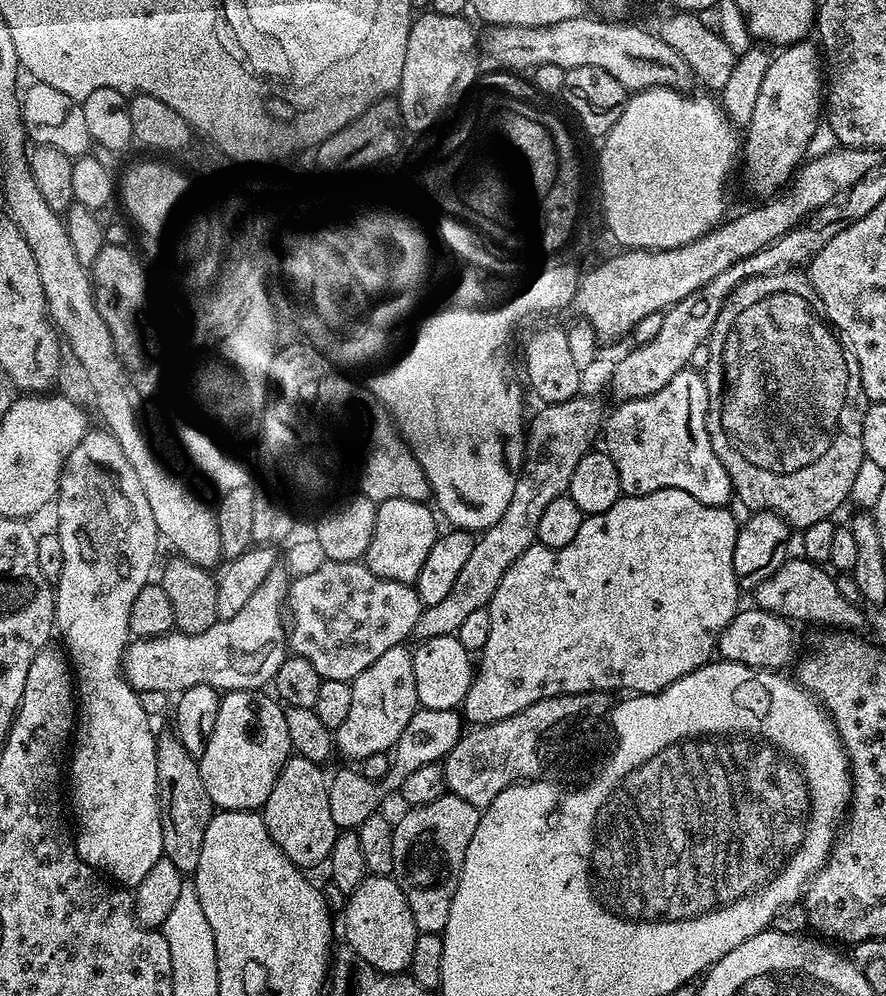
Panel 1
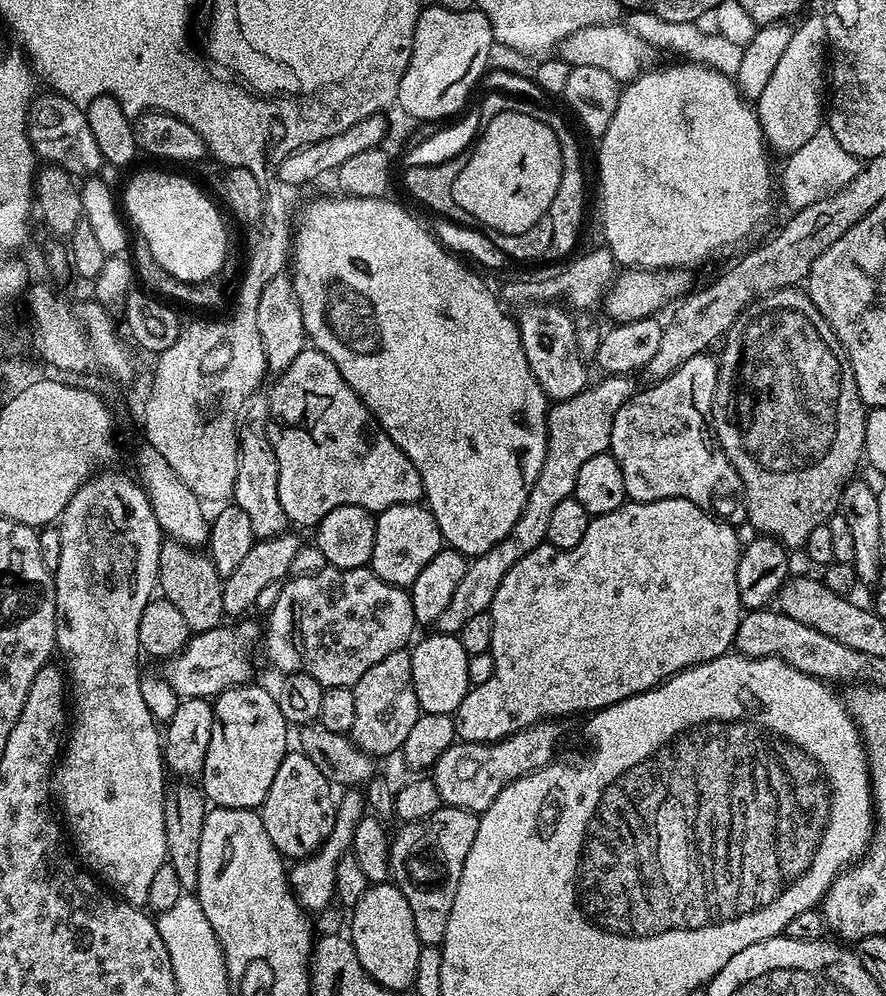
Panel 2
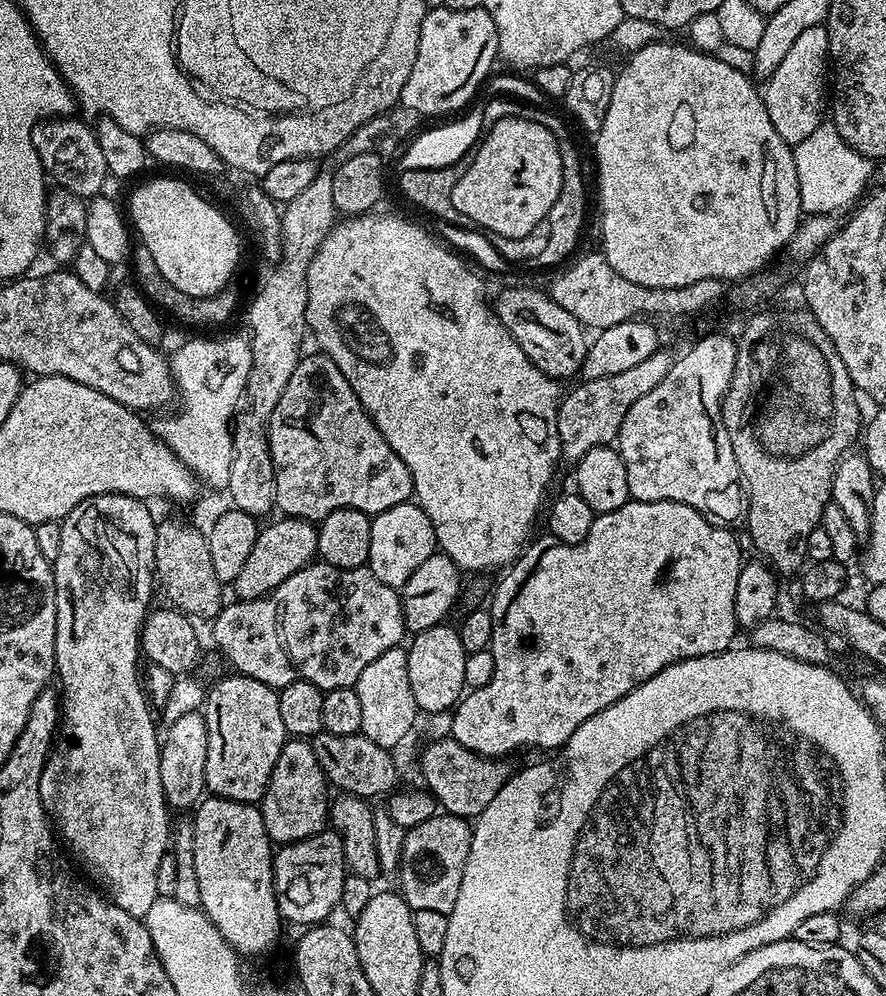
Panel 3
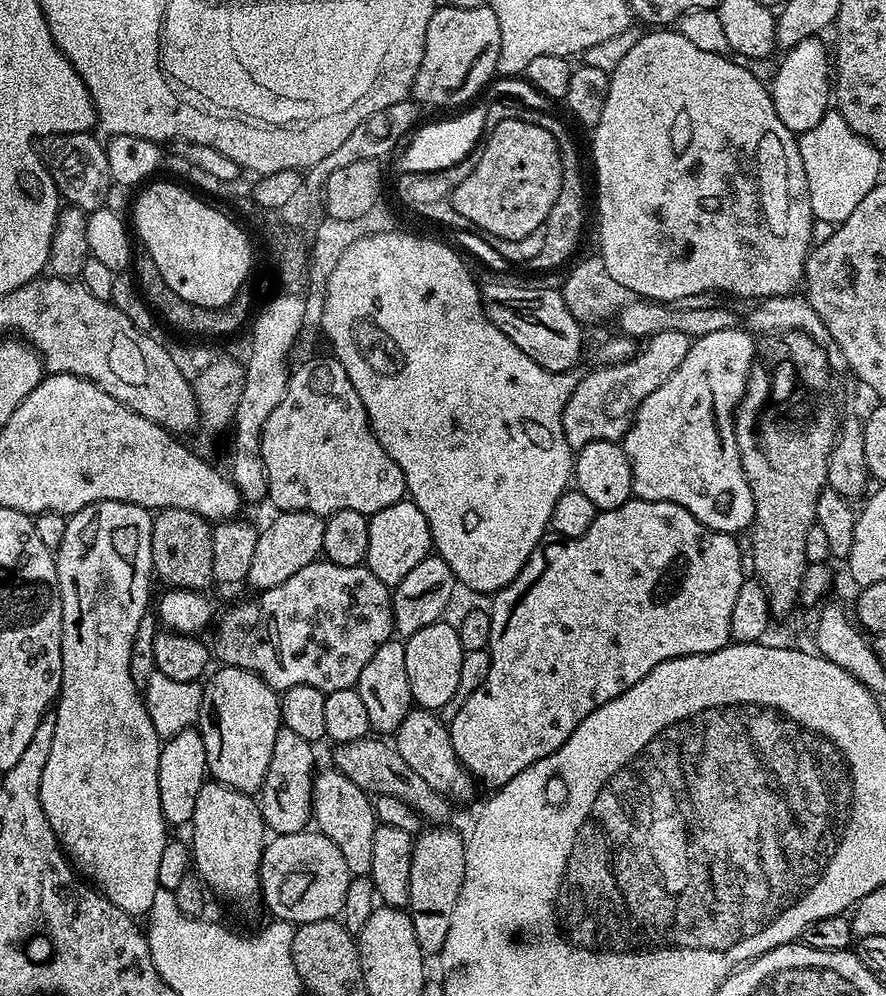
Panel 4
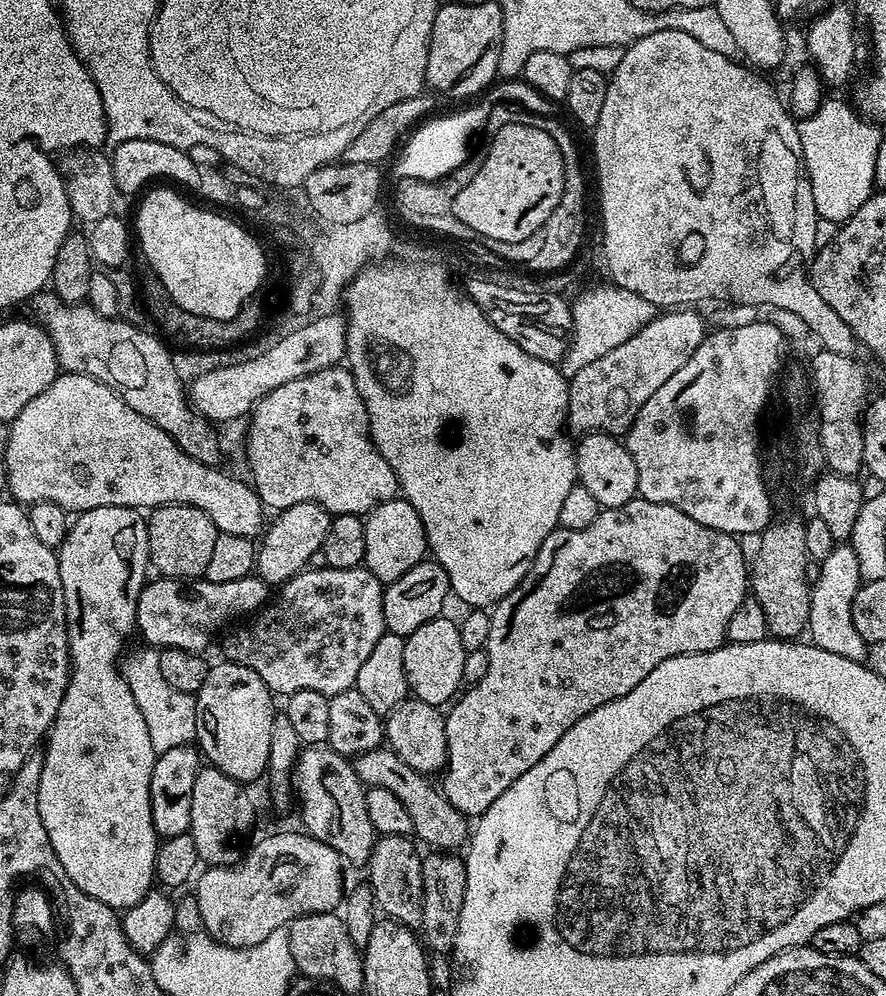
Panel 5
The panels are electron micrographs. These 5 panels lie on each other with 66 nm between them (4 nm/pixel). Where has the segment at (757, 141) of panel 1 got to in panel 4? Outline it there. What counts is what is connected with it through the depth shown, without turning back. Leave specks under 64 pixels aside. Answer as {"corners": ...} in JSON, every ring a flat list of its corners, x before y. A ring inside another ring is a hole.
{"corners":[[811,36,798,42,797,46,787,49,774,80,770,82,772,101,778,118,798,136,817,126,830,108,832,60,829,49,827,52,822,41,821,37]]}

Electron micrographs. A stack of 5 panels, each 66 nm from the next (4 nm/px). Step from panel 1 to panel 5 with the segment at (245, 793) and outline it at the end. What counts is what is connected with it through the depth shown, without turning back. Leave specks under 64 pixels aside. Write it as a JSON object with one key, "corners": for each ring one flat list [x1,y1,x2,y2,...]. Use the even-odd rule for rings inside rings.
{"corners":[[224,660,220,664,213,663,206,674,206,682,194,693,197,706,197,730,195,743,202,753,203,759,211,767,222,770,230,778,241,782,256,780,268,771,270,758,270,726,274,726,274,718,278,708,272,705,274,693,268,689,266,682,258,678,250,666,236,664,232,660]]}

